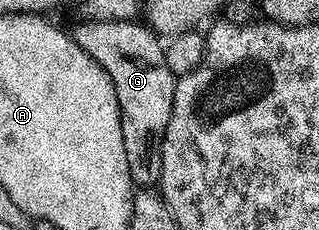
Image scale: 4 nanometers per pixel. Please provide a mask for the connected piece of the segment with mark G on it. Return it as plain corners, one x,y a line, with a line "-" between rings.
137,21
82,22
80,26
78,31
72,32
73,40
103,68
107,77
111,77
111,85
115,85
115,97
123,129
123,149
127,153
127,169
131,173
134,188
156,188
161,181
161,142
165,136
167,121
171,121
171,109
177,88
177,79
171,69
167,69
162,40
150,31
148,26

